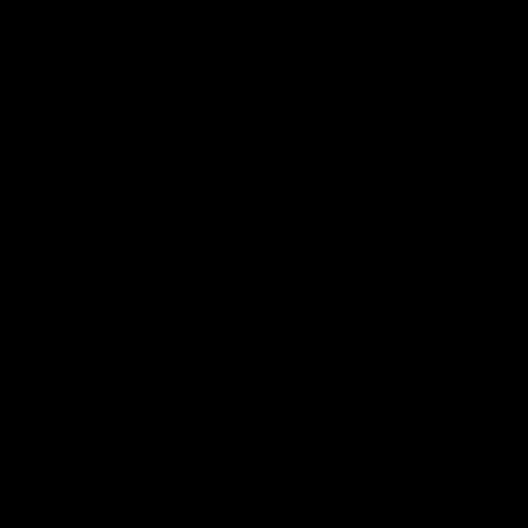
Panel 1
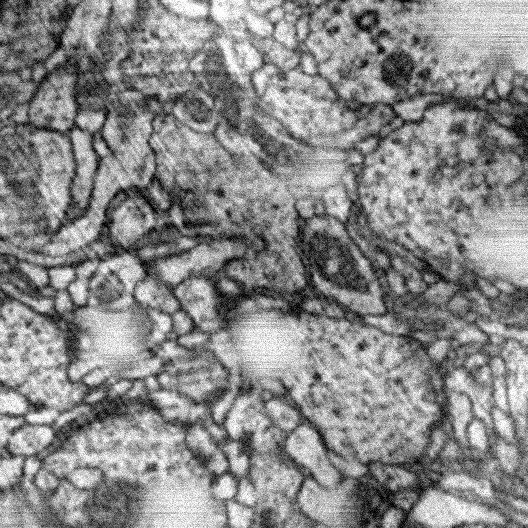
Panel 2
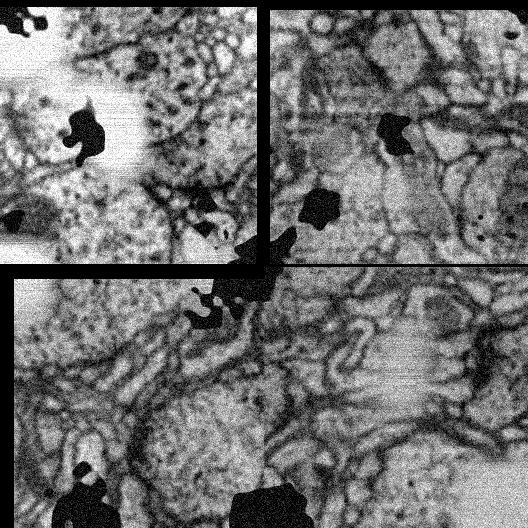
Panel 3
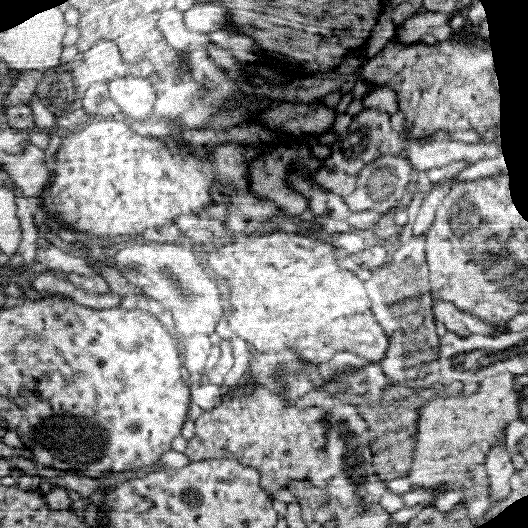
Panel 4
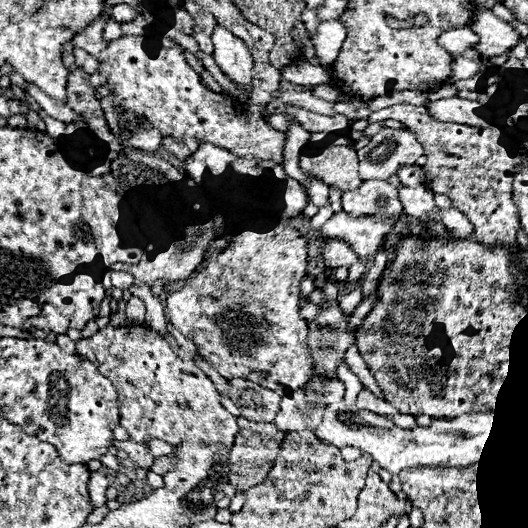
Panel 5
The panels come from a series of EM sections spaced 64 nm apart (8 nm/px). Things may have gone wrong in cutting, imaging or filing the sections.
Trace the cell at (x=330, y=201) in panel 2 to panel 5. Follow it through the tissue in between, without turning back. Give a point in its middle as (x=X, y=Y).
(x=122, y=279)

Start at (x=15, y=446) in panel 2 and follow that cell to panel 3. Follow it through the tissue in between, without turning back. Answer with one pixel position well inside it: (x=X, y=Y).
(x=521, y=454)

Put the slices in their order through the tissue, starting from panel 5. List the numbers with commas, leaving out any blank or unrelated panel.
5, 4, 3, 2

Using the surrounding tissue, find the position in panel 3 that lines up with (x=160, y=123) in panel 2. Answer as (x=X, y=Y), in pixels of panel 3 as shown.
(x=372, y=163)

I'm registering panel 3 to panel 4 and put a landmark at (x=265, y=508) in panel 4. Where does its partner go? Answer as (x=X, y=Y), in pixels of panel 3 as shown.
(x=197, y=73)

